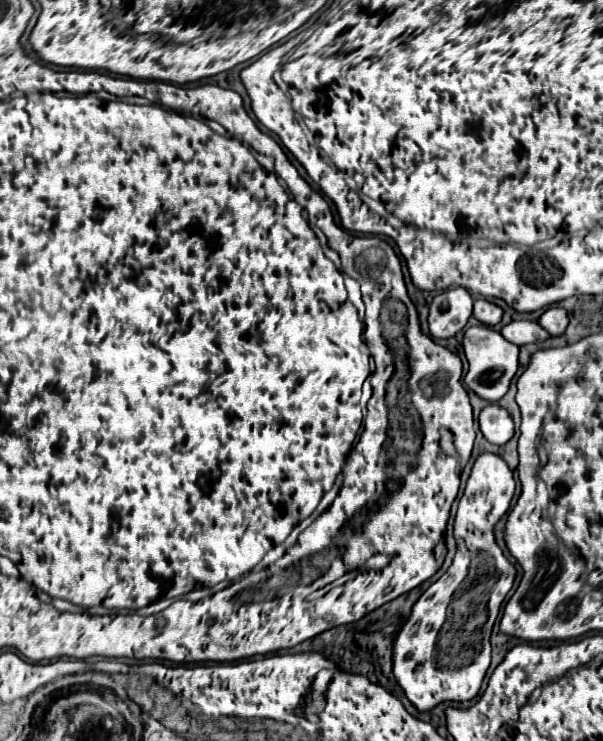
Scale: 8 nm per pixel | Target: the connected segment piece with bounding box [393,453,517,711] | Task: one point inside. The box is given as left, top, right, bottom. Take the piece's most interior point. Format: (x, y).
(442, 653)

